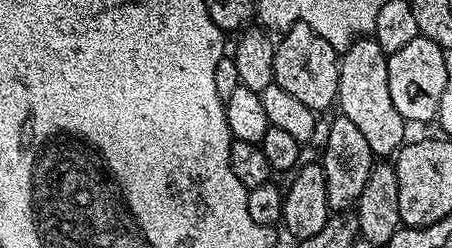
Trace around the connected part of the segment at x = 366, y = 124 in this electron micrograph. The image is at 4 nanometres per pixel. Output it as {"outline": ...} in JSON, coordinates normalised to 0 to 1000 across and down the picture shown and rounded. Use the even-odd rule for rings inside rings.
{"outline":[[[792,153],[754,214],[748,266],[746,431],[757,431],[750,435],[754,464],[796,520],[796,540],[836,637],[869,633],[900,560],[903,516],[903,488],[889,472],[885,444],[876,444],[876,427],[867,427],[867,379],[858,379],[856,222],[825,153]]]}

